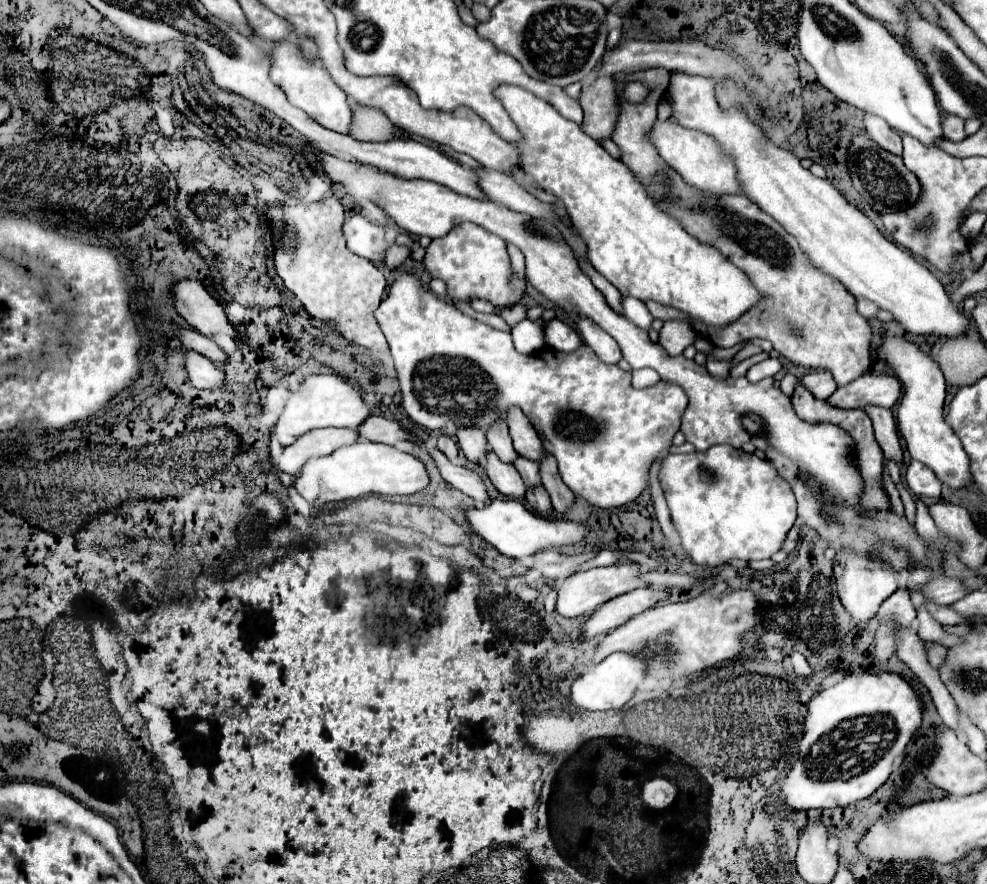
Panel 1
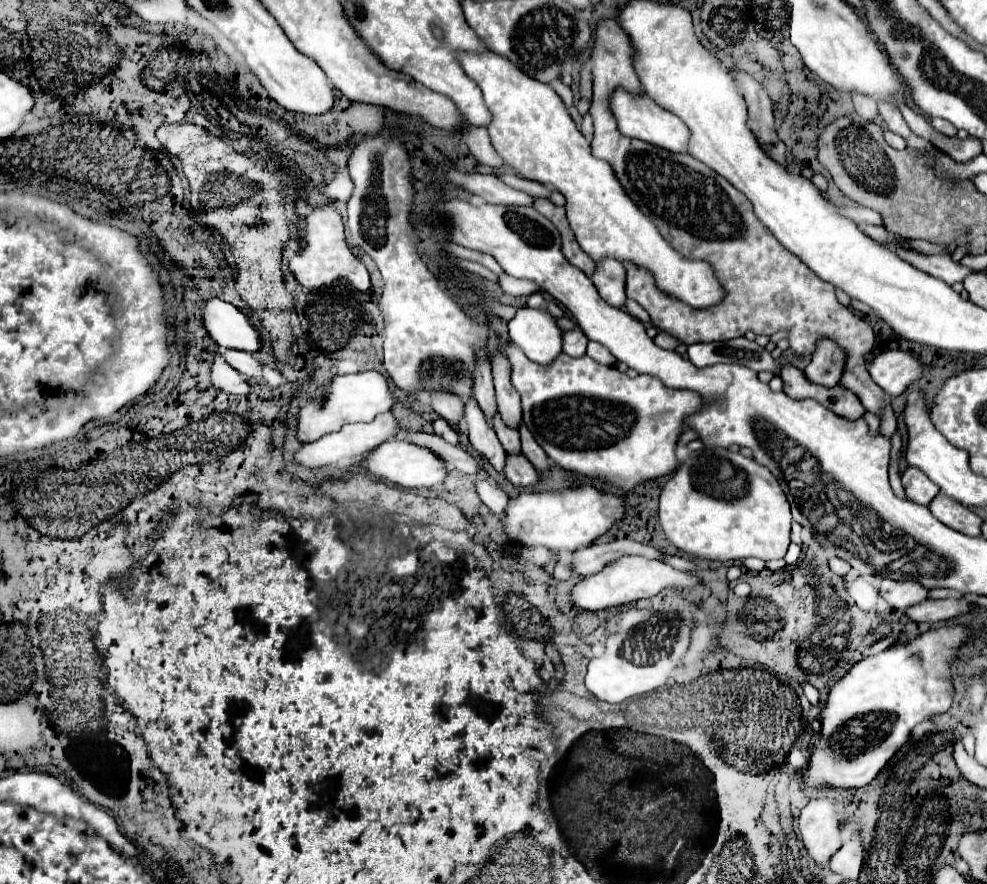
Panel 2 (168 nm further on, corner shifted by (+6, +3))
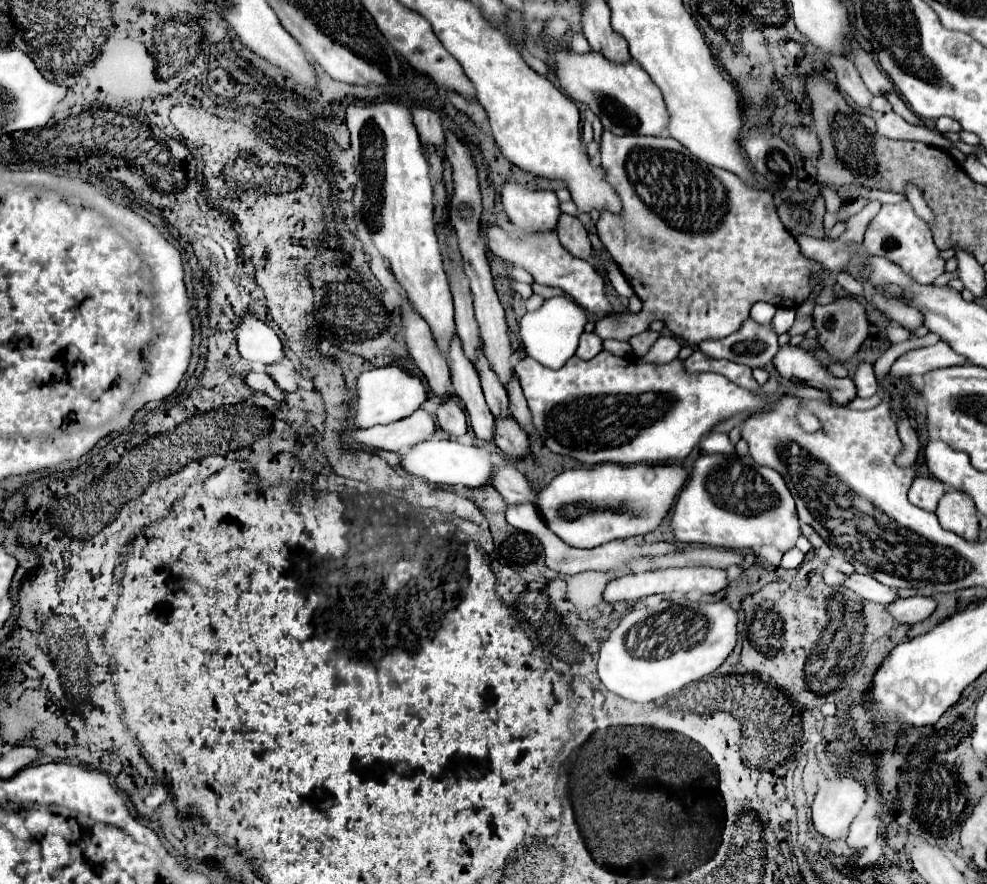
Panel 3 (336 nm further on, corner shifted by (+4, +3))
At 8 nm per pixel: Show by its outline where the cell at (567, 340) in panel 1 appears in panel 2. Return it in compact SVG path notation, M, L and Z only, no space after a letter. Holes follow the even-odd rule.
M580 329L562 333L562 351L568 353L570 357L582 357L586 353L586 345L588 345L588 337Z

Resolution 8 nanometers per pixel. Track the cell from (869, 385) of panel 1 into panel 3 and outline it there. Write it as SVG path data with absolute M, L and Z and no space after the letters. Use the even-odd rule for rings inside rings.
M938 341L932 347L924 349L914 349L904 353L900 359L890 369L892 377L904 379L904 377L922 377L924 373L940 367L950 367L950 365L962 365L966 363L964 357L960 357L946 341Z

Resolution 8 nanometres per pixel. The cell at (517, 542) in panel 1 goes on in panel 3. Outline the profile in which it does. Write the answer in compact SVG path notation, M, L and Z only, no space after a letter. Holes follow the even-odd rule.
M584 465L552 479L552 483L540 491L536 507L548 527L564 543L574 547L596 547L614 539L656 531L686 481L688 471L682 465Z

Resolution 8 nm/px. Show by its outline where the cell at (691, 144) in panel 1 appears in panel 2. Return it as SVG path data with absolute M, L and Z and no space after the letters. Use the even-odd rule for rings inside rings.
M616 89L610 97L610 111L614 113L616 121L618 121L618 129L620 133L624 133L626 137L634 137L634 139L642 139L650 145L658 145L662 149L670 149L672 153L688 153L688 139L690 139L690 129L670 111L664 111L662 107L658 107L658 103L654 103L648 95L640 95L640 97L632 97L630 93L626 93L624 89Z

